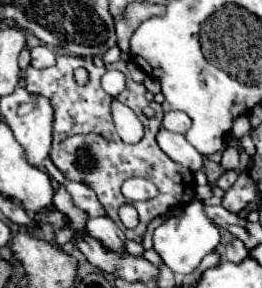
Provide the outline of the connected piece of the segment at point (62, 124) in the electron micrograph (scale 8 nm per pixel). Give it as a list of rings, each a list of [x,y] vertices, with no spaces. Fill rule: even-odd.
[[[58,56],[56,64],[44,70],[36,70],[36,68],[28,68],[26,70],[26,90],[32,94],[42,94],[46,98],[50,98],[52,106],[54,106],[54,140],[52,140],[52,150],[50,150],[50,158],[56,164],[56,168],[74,182],[82,182],[86,186],[90,186],[98,200],[104,204],[108,216],[118,224],[118,228],[122,228],[122,232],[126,234],[128,240],[134,240],[138,244],[142,244],[146,226],[152,218],[166,214],[168,210],[178,208],[180,204],[188,204],[194,200],[196,196],[196,188],[194,188],[194,178],[192,172],[184,170],[182,166],[174,164],[156,144],[156,134],[160,130],[162,124],[162,106],[156,102],[148,102],[144,98],[146,88],[144,84],[138,84],[130,78],[130,72],[126,68],[124,60],[118,60],[114,64],[110,64],[112,70],[120,70],[126,74],[126,88],[116,96],[116,100],[120,100],[122,104],[126,104],[128,108],[134,110],[134,114],[142,120],[144,124],[144,138],[138,144],[124,144],[120,140],[120,136],[116,134],[114,122],[112,122],[112,96],[106,94],[100,86],[100,78],[106,72],[106,68],[98,68],[94,66],[92,58],[76,58],[76,56]],[[74,68],[86,68],[90,74],[90,82],[86,86],[78,86],[74,82]],[[152,106],[156,110],[156,118],[148,120],[142,114],[142,108]],[[128,178],[146,178],[150,182],[154,182],[154,186],[158,188],[158,196],[154,200],[148,202],[130,202],[122,196],[120,188],[124,184],[124,180]],[[122,204],[132,204],[138,214],[140,214],[140,224],[134,230],[124,228],[124,224],[118,218],[118,208]]]

